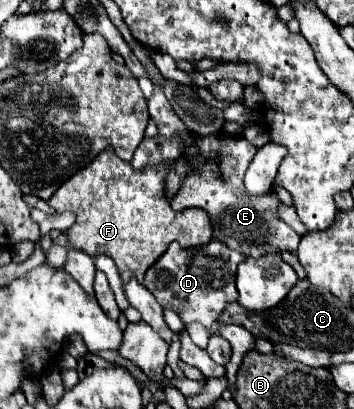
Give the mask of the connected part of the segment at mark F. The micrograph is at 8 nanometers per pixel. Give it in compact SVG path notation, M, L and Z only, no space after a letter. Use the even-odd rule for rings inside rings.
M105 148L89 166L61 184L49 198L49 204L57 212L71 210L77 214L77 222L67 230L71 246L89 256L111 256L123 282L127 282L133 272L145 274L147 268L165 254L173 240L183 248L195 248L209 244L213 238L209 216L205 216L201 208L187 208L185 212L173 212L173 208L169 208L165 180L173 166L175 160L169 160L165 164L133 170L133 166L121 160L113 148Z

